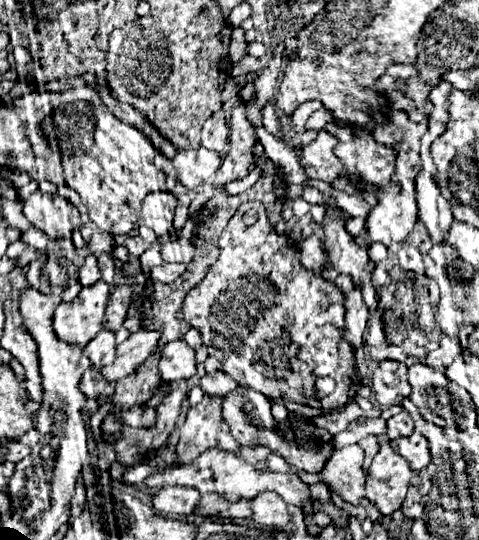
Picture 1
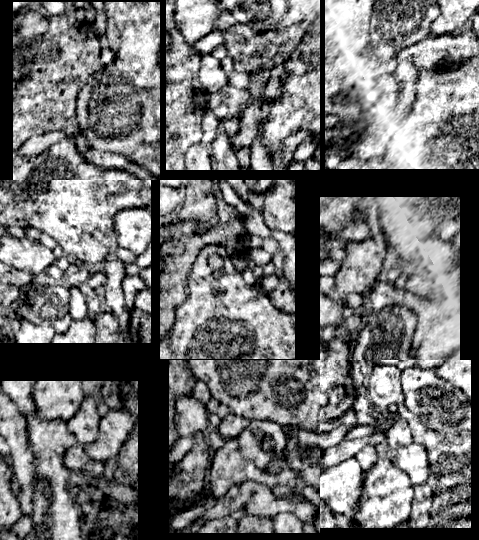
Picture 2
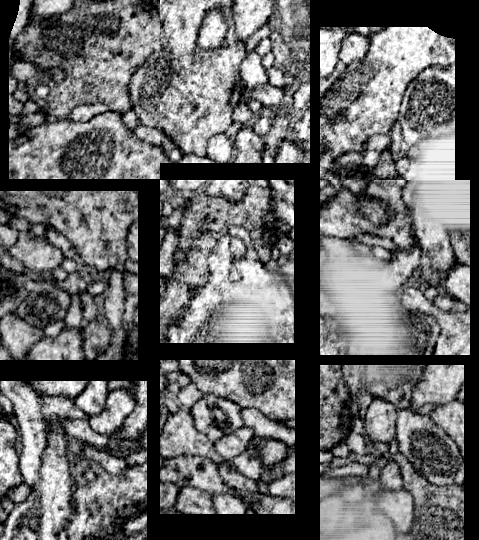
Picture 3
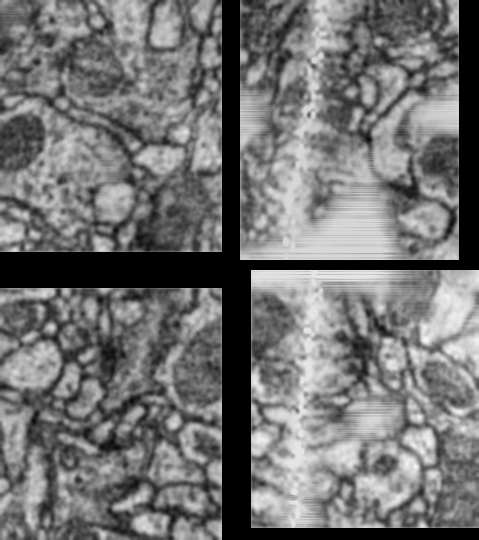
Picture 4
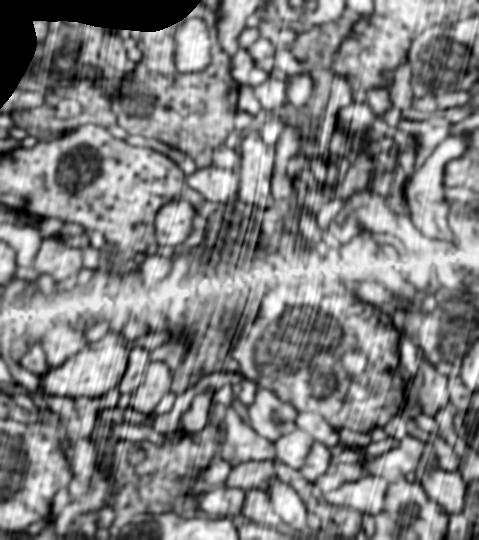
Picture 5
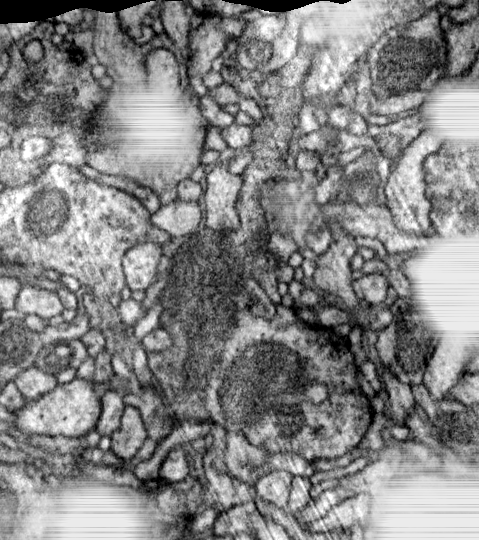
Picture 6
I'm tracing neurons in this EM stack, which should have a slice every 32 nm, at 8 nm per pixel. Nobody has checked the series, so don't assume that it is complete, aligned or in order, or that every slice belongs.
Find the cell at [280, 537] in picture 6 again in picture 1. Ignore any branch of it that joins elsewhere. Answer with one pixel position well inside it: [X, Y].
[271, 512]

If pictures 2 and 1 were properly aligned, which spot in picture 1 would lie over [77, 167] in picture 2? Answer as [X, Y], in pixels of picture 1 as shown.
[102, 112]

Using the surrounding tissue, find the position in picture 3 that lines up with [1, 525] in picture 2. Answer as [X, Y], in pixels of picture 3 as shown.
[0, 486]

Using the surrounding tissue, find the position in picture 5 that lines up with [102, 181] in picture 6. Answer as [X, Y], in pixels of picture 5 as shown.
[136, 142]

